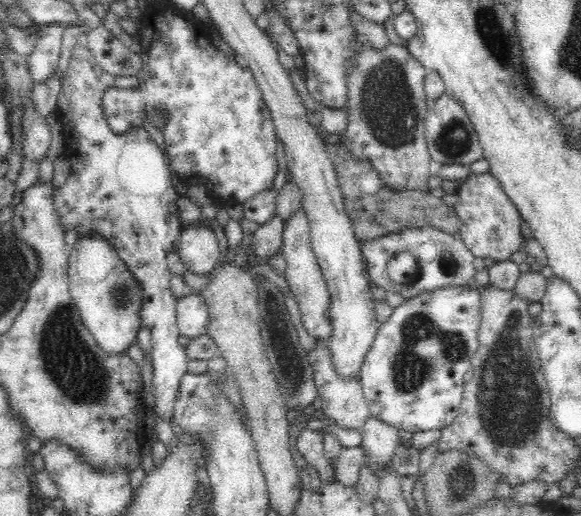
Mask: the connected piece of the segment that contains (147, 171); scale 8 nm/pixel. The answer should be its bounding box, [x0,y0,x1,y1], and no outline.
[55,43,189,421]

